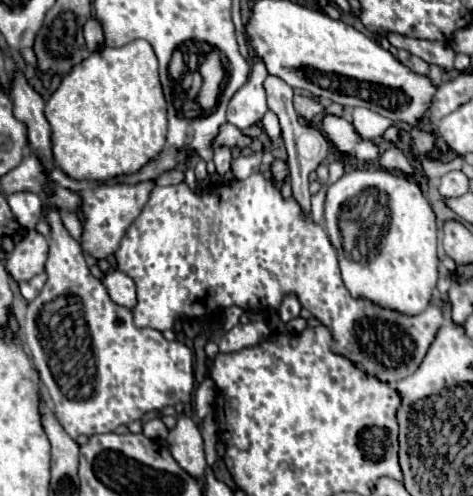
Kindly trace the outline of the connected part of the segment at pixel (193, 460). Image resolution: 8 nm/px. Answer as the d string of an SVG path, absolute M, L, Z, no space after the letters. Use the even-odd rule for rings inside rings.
M177 416L177 426L169 432L167 446L175 462L195 480L205 474L207 462L203 456L203 438L195 420L187 416Z

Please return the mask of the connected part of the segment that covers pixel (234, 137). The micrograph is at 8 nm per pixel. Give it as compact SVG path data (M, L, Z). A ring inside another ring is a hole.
M225 124L225 126L221 126L219 136L215 138L213 146L221 146L221 144L225 144L225 146L233 148L233 146L237 144L239 148L243 148L243 146L247 146L249 142L251 142L251 138L247 138L239 128L235 128L233 124Z

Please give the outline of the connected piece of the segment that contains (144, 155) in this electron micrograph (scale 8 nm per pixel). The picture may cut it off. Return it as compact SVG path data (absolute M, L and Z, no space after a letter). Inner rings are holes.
M135 40L127 46L121 48L101 48L97 52L93 52L89 58L85 58L81 64L77 64L71 74L67 74L59 88L53 92L53 96L49 98L49 102L45 104L45 116L51 124L51 144L53 144L53 158L55 164L73 180L93 180L93 182L103 182L103 180L111 180L111 178L119 178L119 176L129 176L139 172L147 162L155 160L163 148L165 148L165 140L167 140L167 104L163 98L163 90L159 84L159 74L157 74L157 56L151 48L149 42L145 40Z

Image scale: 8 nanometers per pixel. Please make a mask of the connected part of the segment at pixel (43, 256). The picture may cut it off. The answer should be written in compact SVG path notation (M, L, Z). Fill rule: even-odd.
M29 230L27 236L15 246L7 258L7 272L15 282L31 280L35 274L43 272L47 260L47 238L35 230Z

